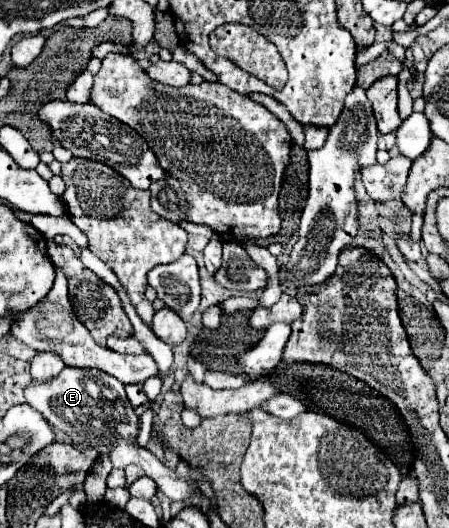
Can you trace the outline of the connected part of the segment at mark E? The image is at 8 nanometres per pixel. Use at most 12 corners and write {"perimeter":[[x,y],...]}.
{"perimeter":[[66,366],[32,380],[26,402],[56,430],[112,448],[114,468],[138,464],[170,500],[194,486],[138,448],[124,384]]}

